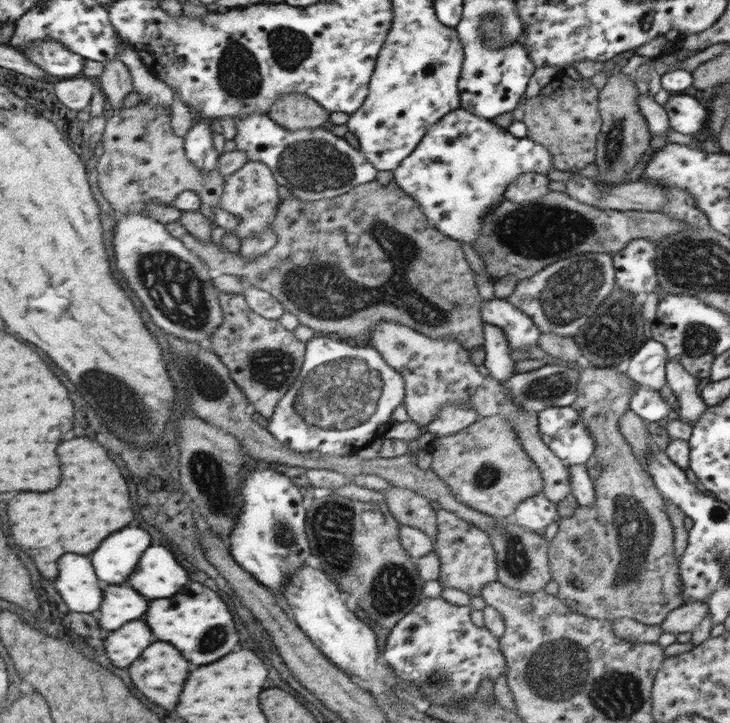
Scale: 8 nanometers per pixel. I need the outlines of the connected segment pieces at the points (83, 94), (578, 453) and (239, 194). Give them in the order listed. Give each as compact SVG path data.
M70 78L55 82L56 94L71 109L88 110L96 92L96 84L85 78Z
M551 406L537 412L536 416L542 439L554 454L566 464L586 464L596 442L575 408Z
M249 161L237 172L226 176L226 188L219 206L240 220L231 232L238 240L246 240L263 233L264 230L272 229L275 216L279 212L279 205L282 204L278 193L279 183L274 173L275 171L266 163Z

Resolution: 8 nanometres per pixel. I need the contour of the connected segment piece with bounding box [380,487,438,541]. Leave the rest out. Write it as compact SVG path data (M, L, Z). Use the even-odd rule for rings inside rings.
M400 487L380 492L384 493L385 504L402 525L418 528L428 534L433 541L436 540L436 534L438 534L436 511L432 509L428 498L424 498L412 490Z

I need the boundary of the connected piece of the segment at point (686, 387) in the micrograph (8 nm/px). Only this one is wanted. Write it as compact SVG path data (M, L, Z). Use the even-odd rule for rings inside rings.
M669 360L665 365L666 383L677 397L677 411L680 415L680 420L695 424L700 416L708 409L702 398L696 390L699 385L699 380L689 374L680 365L678 360Z

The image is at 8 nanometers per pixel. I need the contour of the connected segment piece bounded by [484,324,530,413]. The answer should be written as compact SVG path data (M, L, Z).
M487 324L484 326L484 338L486 339L486 360L484 360L484 365L490 371L490 376L498 380L504 390L504 394L512 403L516 404L520 412L530 413L515 400L509 388L505 386L505 383L508 383L517 374L517 362L509 354L510 346L508 345L508 340L506 340L504 330L494 326L494 324Z

